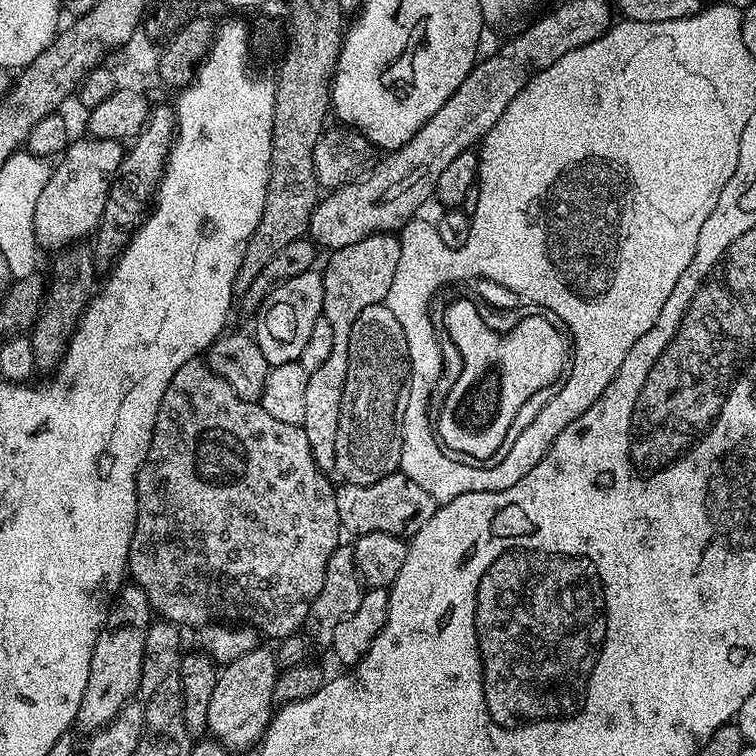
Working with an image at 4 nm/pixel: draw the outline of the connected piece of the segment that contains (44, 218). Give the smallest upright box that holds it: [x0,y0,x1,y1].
[33,138,125,250]

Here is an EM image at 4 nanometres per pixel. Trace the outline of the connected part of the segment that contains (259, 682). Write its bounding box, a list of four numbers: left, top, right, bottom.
[207,646,281,754]

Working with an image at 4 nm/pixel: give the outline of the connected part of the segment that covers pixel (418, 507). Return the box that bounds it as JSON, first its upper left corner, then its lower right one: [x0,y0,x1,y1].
[336,471,438,538]

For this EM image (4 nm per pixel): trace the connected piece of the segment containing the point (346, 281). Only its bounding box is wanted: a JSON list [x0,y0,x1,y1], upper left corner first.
[302,232,400,474]

